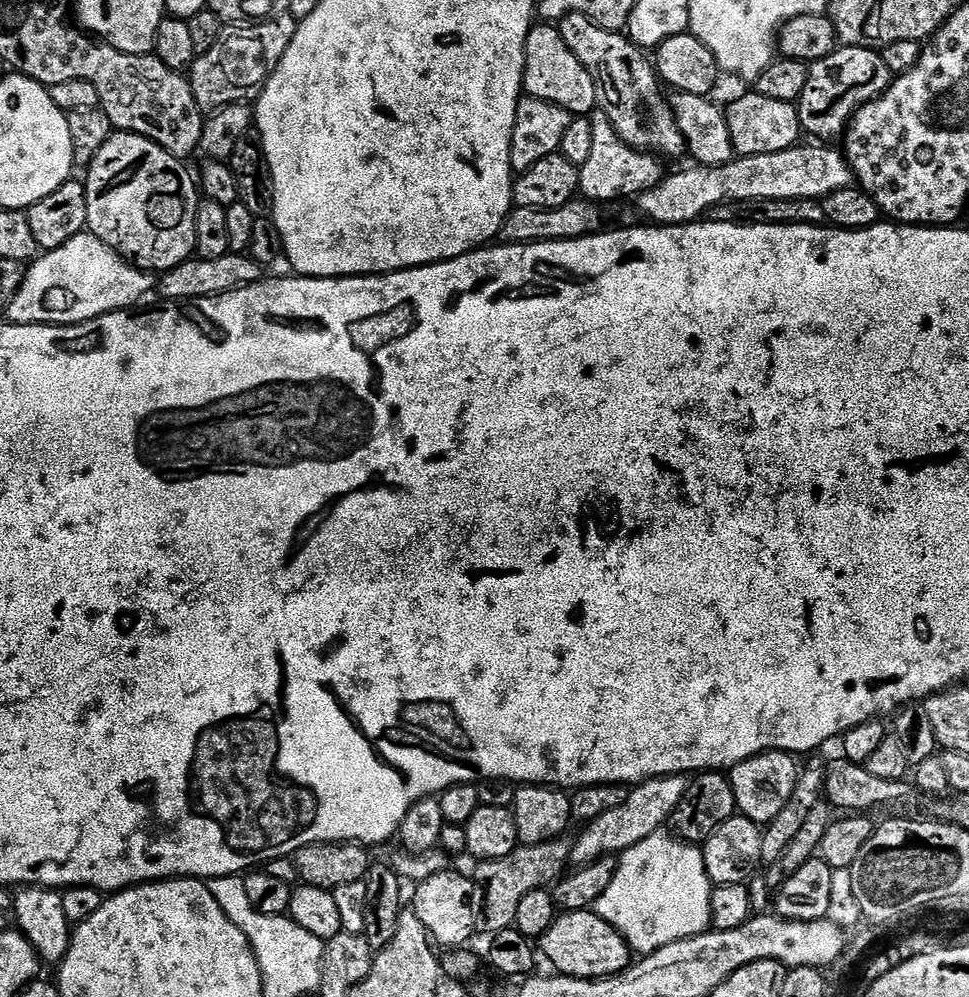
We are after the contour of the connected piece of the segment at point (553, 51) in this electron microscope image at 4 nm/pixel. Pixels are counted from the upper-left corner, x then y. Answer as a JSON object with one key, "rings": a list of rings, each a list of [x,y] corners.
{"rings":[[[536,22],[528,31],[524,47],[524,87],[523,91],[534,98],[542,98],[546,102],[554,102],[554,106],[562,106],[573,117],[587,117],[597,111],[596,83],[594,78],[578,62],[578,58],[562,42],[559,27],[552,22]]]}

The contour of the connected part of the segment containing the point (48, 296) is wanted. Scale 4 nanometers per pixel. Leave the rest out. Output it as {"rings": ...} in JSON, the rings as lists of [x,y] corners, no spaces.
{"rings":[[[85,230],[74,238],[62,242],[52,252],[44,252],[27,265],[24,281],[14,294],[6,313],[9,324],[81,324],[104,316],[107,312],[132,310],[141,303],[140,299],[154,288],[154,280],[143,268],[136,267],[131,260],[124,259],[119,252],[114,251],[106,242],[102,242],[91,232]]]}

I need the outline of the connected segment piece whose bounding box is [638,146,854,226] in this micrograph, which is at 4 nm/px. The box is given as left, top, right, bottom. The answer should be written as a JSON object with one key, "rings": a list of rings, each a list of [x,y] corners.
{"rings":[[[797,146],[787,148],[778,154],[754,154],[753,156],[736,156],[729,164],[722,166],[691,166],[685,172],[665,175],[664,181],[650,190],[641,192],[638,197],[640,212],[645,221],[656,226],[665,224],[690,224],[707,217],[719,204],[739,202],[741,200],[818,200],[834,194],[834,190],[851,188],[854,177],[843,151],[832,149],[832,146],[816,146],[820,148],[804,148]]]}

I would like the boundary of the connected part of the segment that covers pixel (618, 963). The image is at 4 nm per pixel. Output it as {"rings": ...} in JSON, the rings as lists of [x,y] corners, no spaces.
{"rings":[[[594,910],[586,912],[565,912],[557,915],[552,925],[547,928],[543,936],[539,937],[538,948],[553,964],[555,971],[561,976],[576,976],[580,980],[601,980],[607,976],[617,976],[625,972],[629,964],[633,963],[634,953],[628,944]]]}

